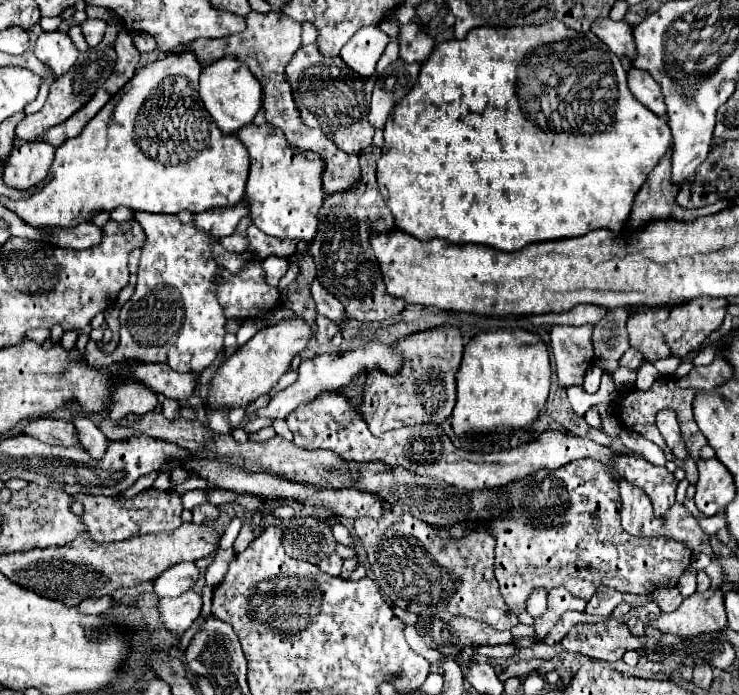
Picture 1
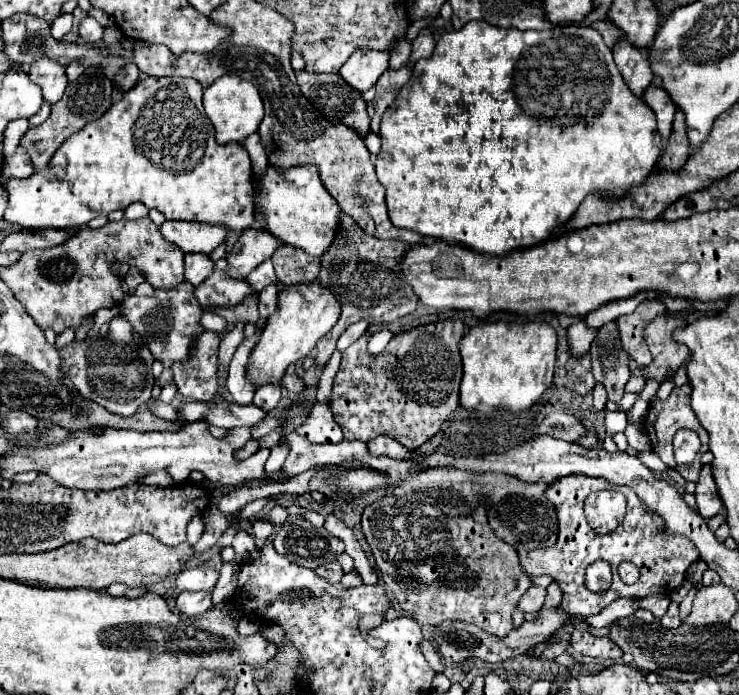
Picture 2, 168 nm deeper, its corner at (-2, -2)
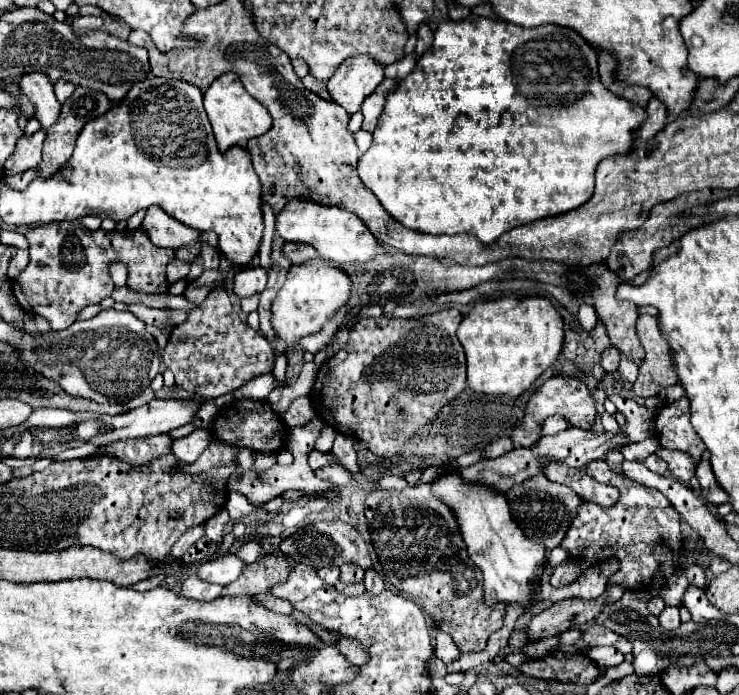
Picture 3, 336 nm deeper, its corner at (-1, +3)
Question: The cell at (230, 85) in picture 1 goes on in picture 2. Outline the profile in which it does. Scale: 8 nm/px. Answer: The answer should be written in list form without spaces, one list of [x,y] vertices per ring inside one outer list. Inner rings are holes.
[[[223,76],[207,86],[203,94],[203,106],[215,126],[215,138],[219,144],[243,142],[259,128],[259,122],[263,120],[263,100],[259,96],[259,90],[239,76]]]

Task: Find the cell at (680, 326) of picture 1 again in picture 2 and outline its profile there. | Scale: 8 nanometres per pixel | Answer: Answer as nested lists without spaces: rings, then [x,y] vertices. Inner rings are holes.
[[[685,308],[679,312],[669,312],[665,316],[657,316],[645,330],[645,338],[649,350],[653,354],[653,362],[645,368],[647,378],[663,380],[667,370],[677,370],[689,358],[689,348],[677,344],[673,334],[687,326],[687,318],[695,312],[695,308]]]

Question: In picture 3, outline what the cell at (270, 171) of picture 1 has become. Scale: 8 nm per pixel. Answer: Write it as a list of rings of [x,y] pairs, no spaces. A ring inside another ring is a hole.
[[[290,201],[286,211],[282,211],[276,219],[276,231],[280,237],[286,237],[286,241],[304,241],[314,245],[318,255],[336,261],[342,267],[372,261],[378,249],[376,237],[372,237],[370,229],[358,219],[356,213],[340,207],[324,207],[312,201]]]

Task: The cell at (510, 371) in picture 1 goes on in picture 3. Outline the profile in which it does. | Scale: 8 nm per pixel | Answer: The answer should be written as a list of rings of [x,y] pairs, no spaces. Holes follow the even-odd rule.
[[[505,295],[494,301],[476,303],[460,323],[458,339],[466,351],[468,387],[472,391],[518,397],[560,355],[564,343],[564,321],[546,297]]]

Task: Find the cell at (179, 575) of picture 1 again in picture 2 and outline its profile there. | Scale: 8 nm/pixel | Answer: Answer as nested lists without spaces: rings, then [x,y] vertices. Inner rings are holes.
[[[195,566],[195,568],[185,568],[177,580],[175,580],[175,588],[179,592],[187,590],[187,592],[197,592],[197,590],[207,590],[211,592],[213,586],[217,584],[219,572],[215,572],[209,566]]]

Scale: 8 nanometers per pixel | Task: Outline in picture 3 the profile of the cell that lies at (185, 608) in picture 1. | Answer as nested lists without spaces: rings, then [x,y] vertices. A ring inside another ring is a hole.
[[[196,573],[188,575],[186,581],[182,583],[182,595],[196,599],[196,601],[212,601],[222,595],[222,589],[224,589],[222,585],[208,583],[208,581],[200,579]]]

